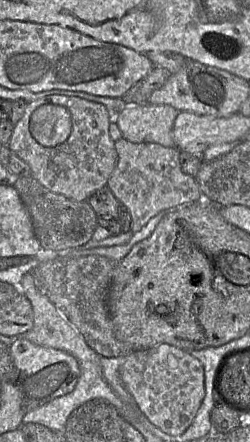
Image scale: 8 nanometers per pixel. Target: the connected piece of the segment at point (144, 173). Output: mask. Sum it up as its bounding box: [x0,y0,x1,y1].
[107,138,201,231]

